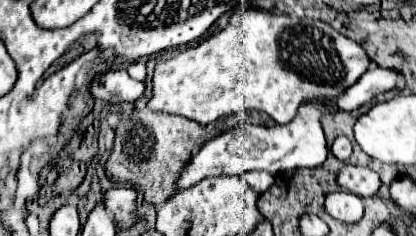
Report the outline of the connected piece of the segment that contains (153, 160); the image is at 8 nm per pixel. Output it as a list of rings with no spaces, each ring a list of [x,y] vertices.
[[[134,110],[130,118],[122,120],[116,128],[116,142],[114,152],[106,162],[106,176],[114,182],[132,184],[132,188],[144,194],[148,204],[162,204],[168,202],[176,194],[178,172],[184,170],[186,162],[202,148],[204,142],[218,134],[216,126],[202,126],[182,116],[172,114],[158,114],[152,110]]]

